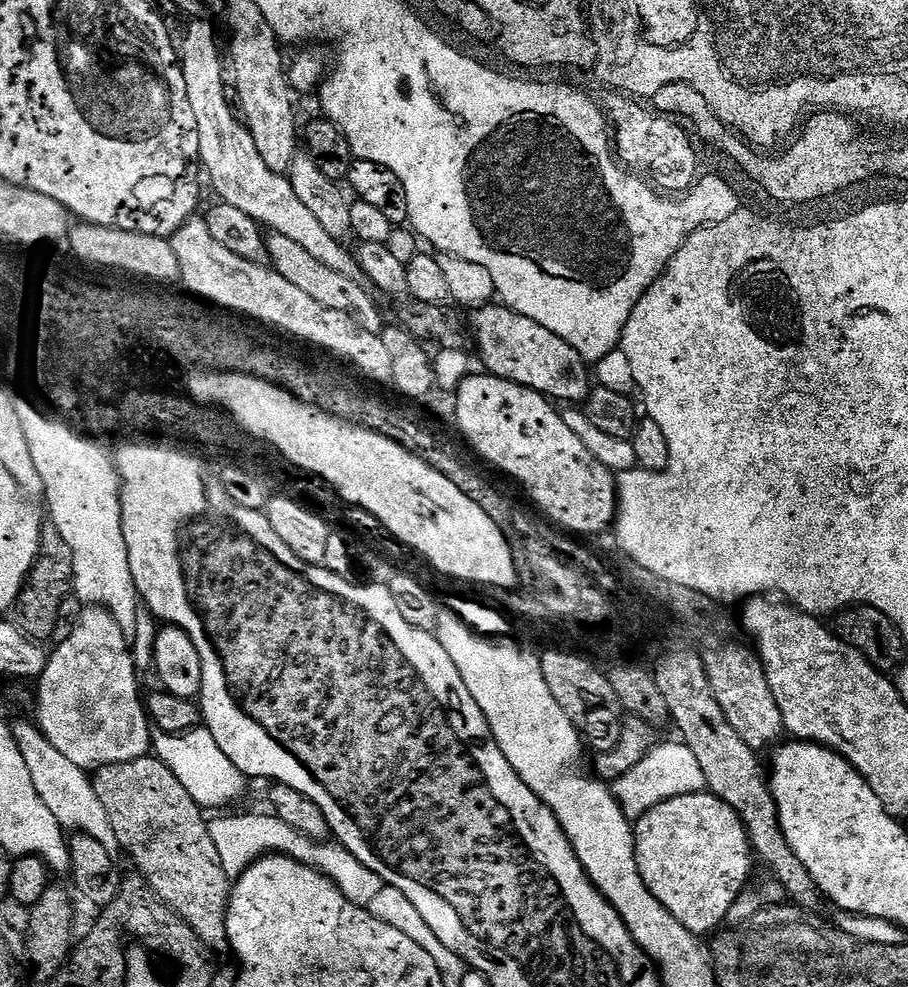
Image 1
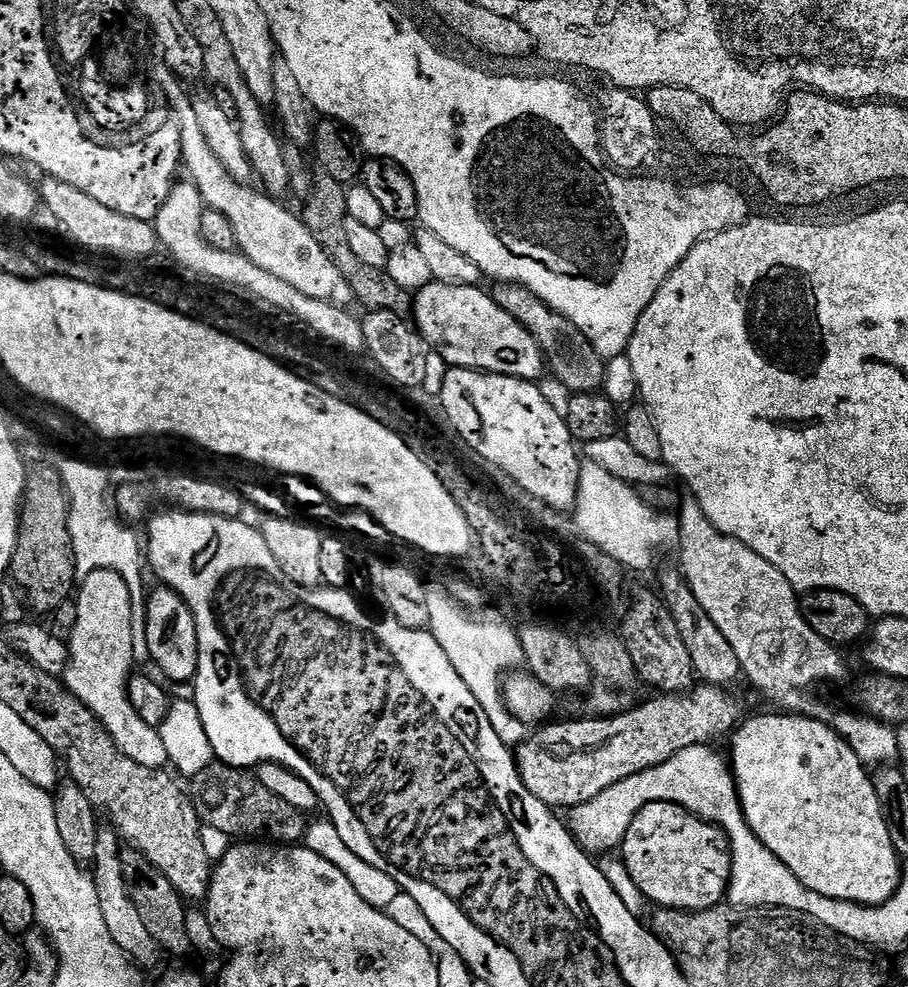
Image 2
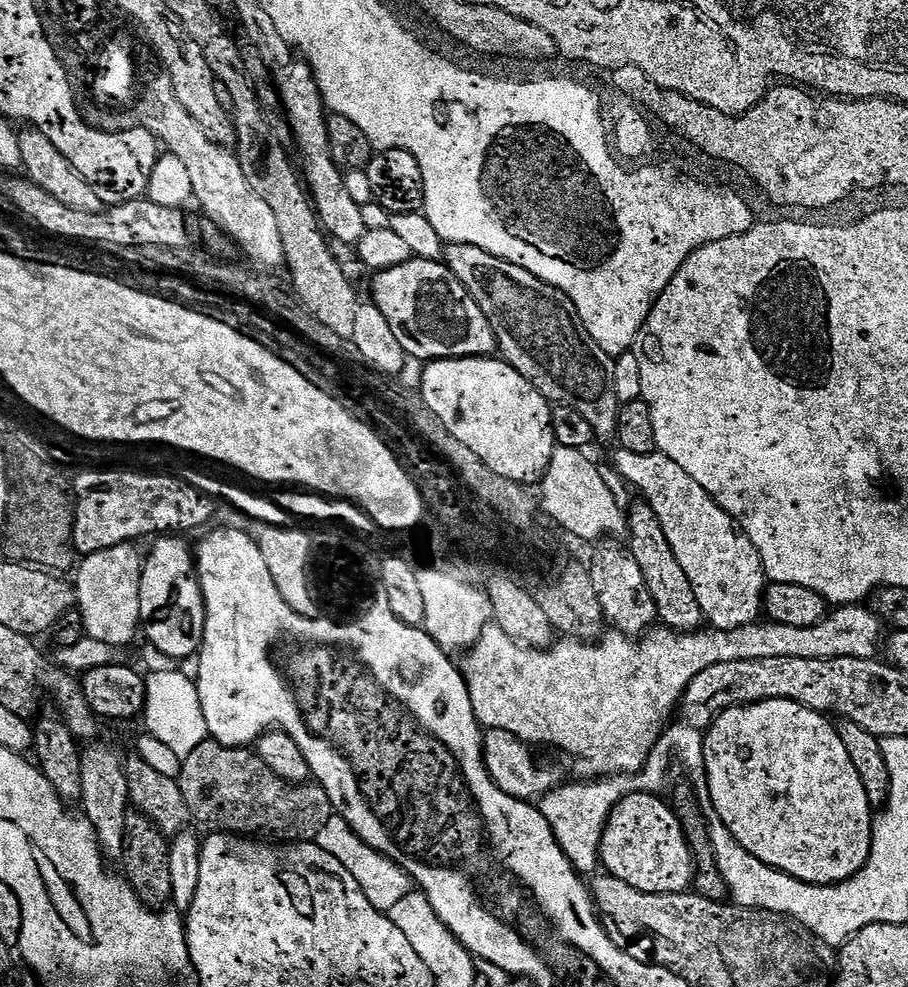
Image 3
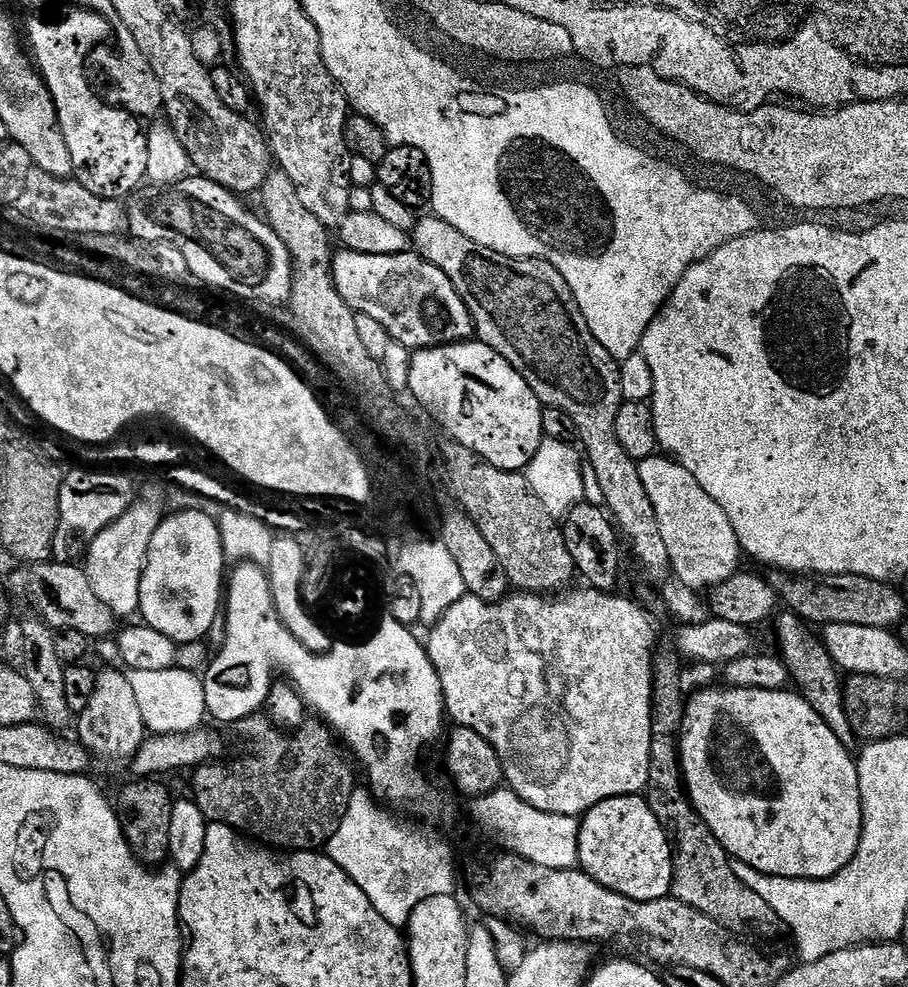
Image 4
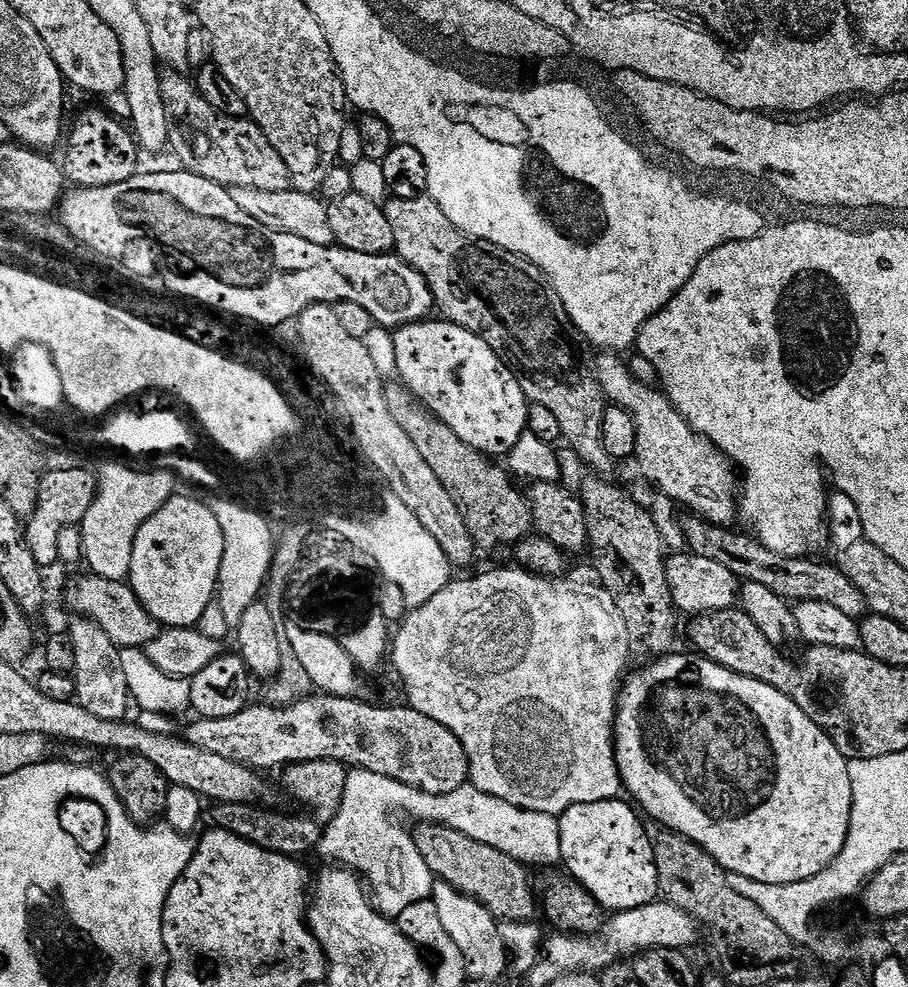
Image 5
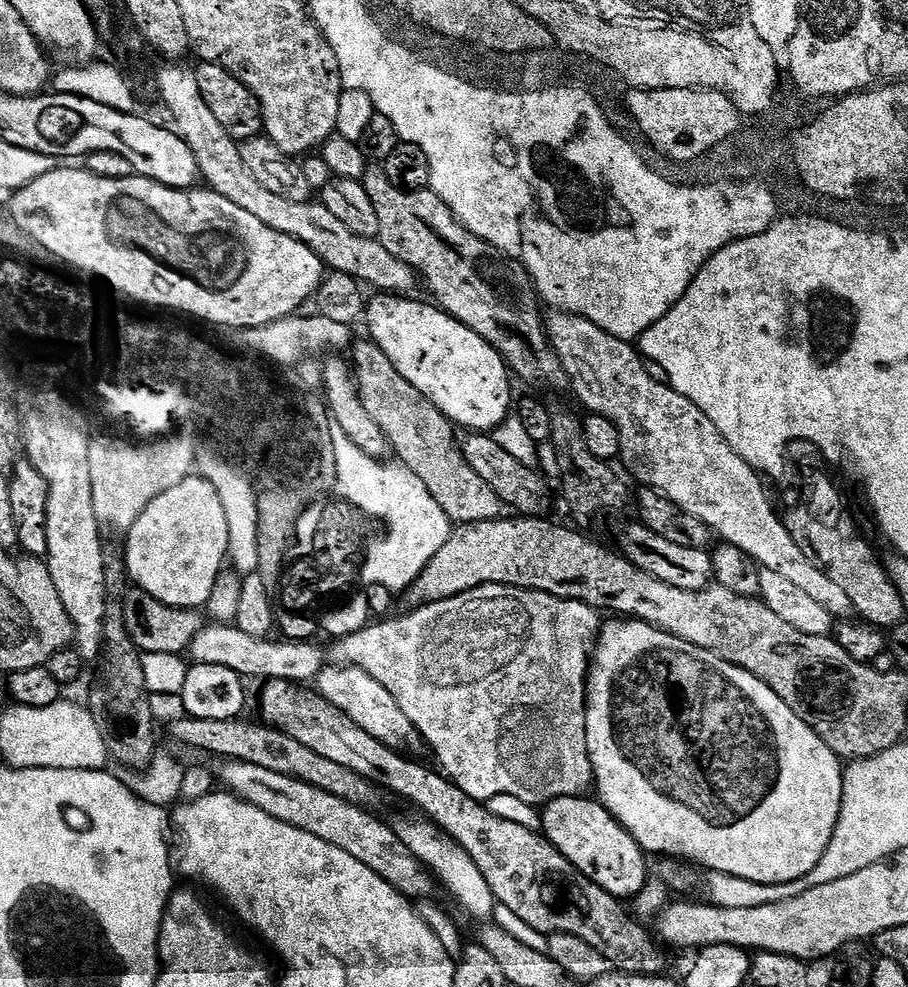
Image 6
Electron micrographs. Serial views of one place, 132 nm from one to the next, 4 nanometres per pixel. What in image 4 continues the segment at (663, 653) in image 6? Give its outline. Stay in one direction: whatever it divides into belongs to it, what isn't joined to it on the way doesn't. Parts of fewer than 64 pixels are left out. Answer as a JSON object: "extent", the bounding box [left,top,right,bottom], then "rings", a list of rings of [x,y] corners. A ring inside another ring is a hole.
{"extent":[680,687,864,880],"rings":[[[719,687],[704,688],[693,700],[691,697],[684,709],[684,721],[680,724],[680,774],[684,777],[684,786],[688,789],[688,796],[696,812],[706,822],[706,826],[710,826],[714,838],[718,838],[732,860],[746,862],[746,866],[758,870],[763,876],[781,876],[791,880],[825,880],[838,874],[838,870],[845,868],[854,858],[864,825],[858,770],[853,753],[842,742],[838,742],[838,738],[834,738],[834,730],[830,730],[830,726],[826,726],[826,722],[822,722],[822,718],[818,718],[818,714],[814,714],[814,710],[810,710],[810,706],[795,691],[771,692]]]}

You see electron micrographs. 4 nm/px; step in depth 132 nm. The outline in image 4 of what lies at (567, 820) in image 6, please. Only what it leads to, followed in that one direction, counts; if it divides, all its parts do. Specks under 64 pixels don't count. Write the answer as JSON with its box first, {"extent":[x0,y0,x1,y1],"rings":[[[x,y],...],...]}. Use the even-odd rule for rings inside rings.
{"extent":[578,795,672,902],"rings":[[[643,795],[619,796],[598,802],[580,820],[578,867],[594,882],[638,902],[661,900],[672,890],[672,849],[669,829],[654,818]]]}

